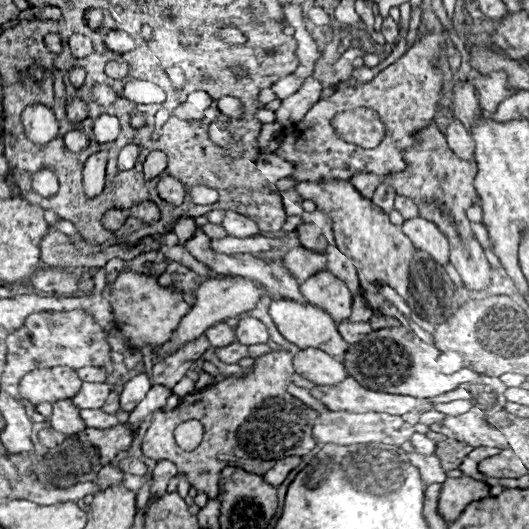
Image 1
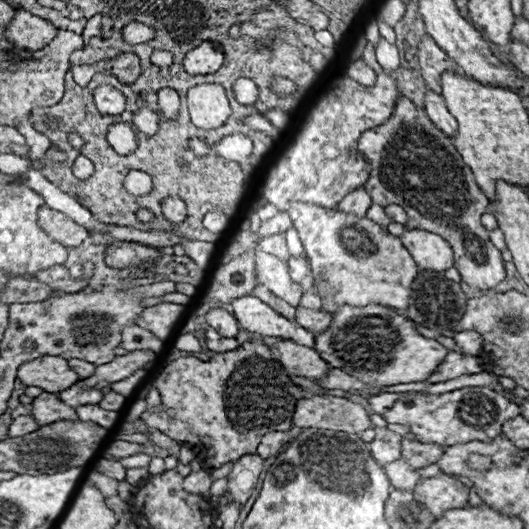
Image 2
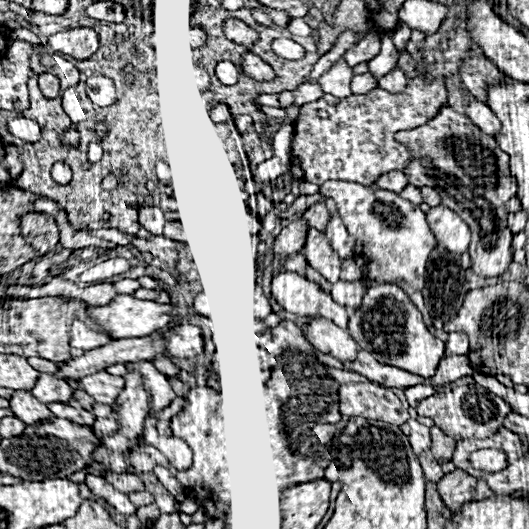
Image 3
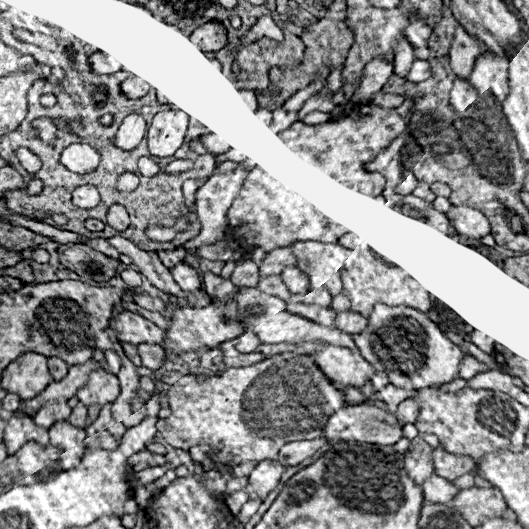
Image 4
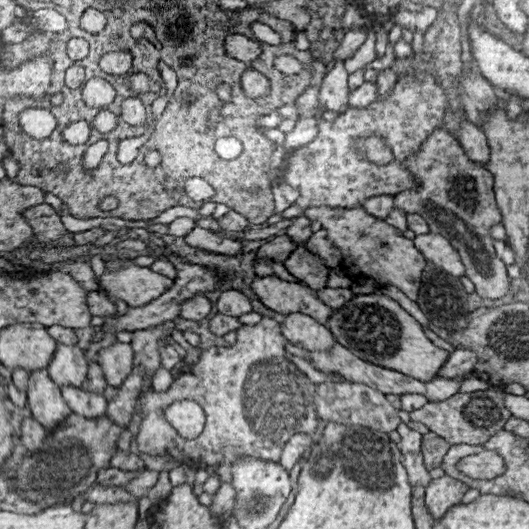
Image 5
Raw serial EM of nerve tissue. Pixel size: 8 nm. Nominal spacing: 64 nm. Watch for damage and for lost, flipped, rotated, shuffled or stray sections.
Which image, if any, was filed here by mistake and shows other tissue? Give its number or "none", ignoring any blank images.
none

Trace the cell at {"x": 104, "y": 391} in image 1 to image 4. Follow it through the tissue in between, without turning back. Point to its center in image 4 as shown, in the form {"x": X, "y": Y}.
{"x": 49, "y": 413}

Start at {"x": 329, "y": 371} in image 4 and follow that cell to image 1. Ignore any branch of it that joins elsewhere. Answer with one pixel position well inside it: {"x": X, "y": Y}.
{"x": 322, "y": 369}

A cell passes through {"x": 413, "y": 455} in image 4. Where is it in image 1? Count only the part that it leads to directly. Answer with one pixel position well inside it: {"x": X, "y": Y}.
{"x": 424, "y": 445}

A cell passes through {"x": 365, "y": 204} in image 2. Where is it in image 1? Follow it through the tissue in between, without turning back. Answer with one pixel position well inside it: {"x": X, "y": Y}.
{"x": 366, "y": 184}

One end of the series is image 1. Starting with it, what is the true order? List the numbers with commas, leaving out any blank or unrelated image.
1, 5, 3, 2, 4

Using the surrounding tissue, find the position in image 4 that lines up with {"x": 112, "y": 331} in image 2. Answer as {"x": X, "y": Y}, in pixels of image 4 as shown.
{"x": 82, "y": 328}

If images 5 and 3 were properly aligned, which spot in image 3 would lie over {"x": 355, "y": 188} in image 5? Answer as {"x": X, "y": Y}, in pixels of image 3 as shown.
{"x": 365, "y": 160}

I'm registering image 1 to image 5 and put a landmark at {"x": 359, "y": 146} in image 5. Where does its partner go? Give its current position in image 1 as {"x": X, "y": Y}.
{"x": 348, "y": 126}

